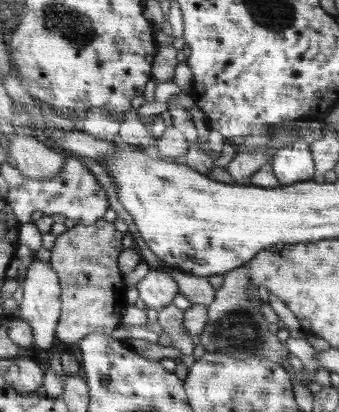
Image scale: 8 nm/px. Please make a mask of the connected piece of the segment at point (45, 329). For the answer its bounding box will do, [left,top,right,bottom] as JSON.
[18,259,62,350]

